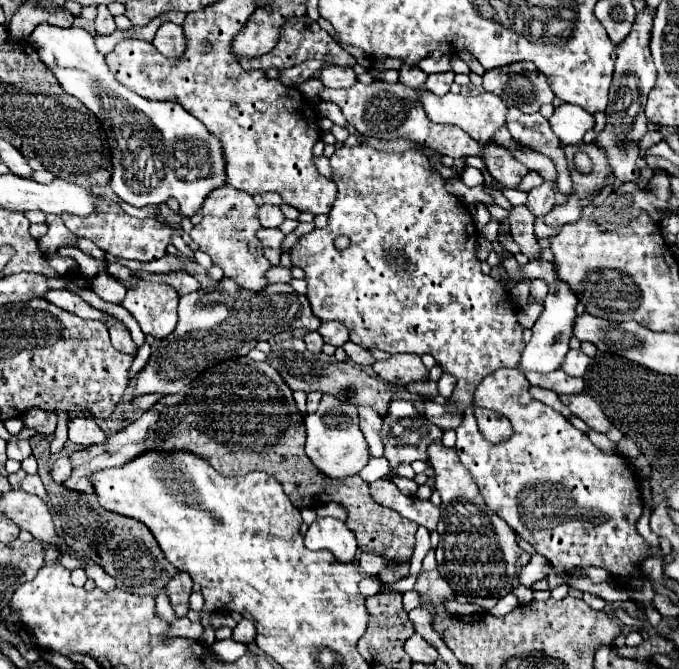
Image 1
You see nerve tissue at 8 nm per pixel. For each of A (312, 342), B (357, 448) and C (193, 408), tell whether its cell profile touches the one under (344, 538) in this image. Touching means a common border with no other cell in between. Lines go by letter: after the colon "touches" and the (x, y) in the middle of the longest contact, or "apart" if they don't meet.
A: apart
B: apart
C: touches (353, 534)

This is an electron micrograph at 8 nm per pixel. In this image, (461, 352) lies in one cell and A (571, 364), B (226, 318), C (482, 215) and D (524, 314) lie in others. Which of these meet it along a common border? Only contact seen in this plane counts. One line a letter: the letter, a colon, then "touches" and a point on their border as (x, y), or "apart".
A: apart
B: touches (311, 309)
C: touches (475, 224)
D: touches (517, 319)

